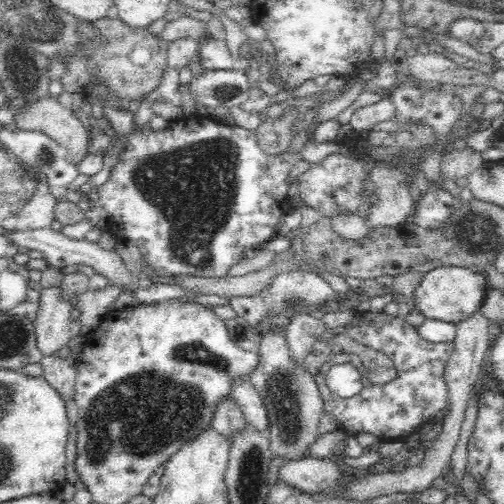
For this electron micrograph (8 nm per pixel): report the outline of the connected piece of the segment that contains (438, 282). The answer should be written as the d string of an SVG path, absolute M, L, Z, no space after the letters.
M436 267L423 273L422 281L413 295L414 310L421 312L425 318L457 323L473 315L482 306L488 288L488 279L480 269Z

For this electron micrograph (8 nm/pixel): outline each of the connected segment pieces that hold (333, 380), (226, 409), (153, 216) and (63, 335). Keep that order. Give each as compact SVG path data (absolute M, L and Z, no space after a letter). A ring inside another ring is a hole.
M350 362L334 364L326 373L325 381L328 388L342 398L354 396L363 386L360 371Z
M222 396L216 400L216 408L212 414L211 426L212 429L224 436L226 440L230 441L235 431L244 429L245 422L242 410L229 396Z
M103 100L101 106L102 117L105 118L109 127L114 130L118 140L125 138L124 150L118 158L118 162L114 164L114 168L110 172L110 177L105 184L95 188L93 195L96 197L96 203L104 207L108 212L107 225L105 230L109 231L115 238L130 240L141 252L141 256L146 258L146 262L156 270L158 277L176 277L177 275L191 275L204 278L223 278L228 277L228 272L237 262L240 261L240 255L244 249L255 247L261 242L272 240L275 236L276 226L281 219L292 210L292 204L288 196L289 189L289 173L292 168L300 160L303 160L301 151L280 152L280 154L268 154L258 145L257 131L245 129L240 125L224 125L215 117L208 116L207 113L184 115L178 119L171 120L164 129L154 130L147 122L142 128L138 128L134 122L135 113L130 110L120 110L108 105Z
M62 286L43 288L40 292L38 310L36 310L35 333L41 354L52 354L68 344L71 338L68 330L71 312L76 305L63 299Z

